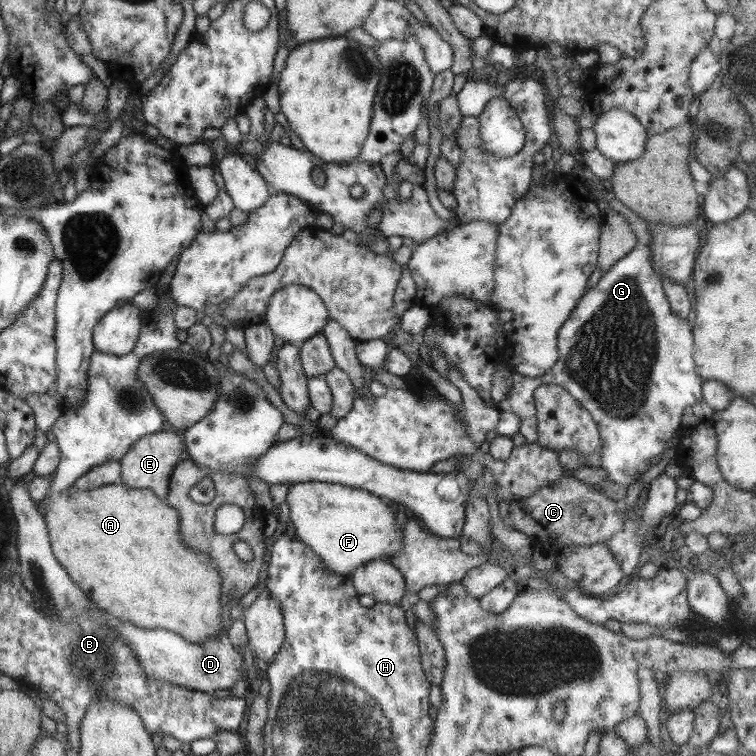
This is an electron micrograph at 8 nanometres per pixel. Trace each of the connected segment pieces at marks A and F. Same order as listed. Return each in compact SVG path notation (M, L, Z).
M122 482L102 485L89 490L75 489L71 485L61 490L60 493L47 497L42 508L41 514L46 525L52 554L55 556L57 562L63 566L69 578L78 586L78 590L82 594L85 594L85 597L93 602L95 607L105 613L112 614L114 617L120 618L122 621L132 622L135 626L142 629L165 629L174 632L190 643L214 639L221 631L226 632L227 626L223 625L223 622L229 620L225 615L221 614L221 582L219 575L217 575L217 570L214 569L211 559L207 555L195 553L189 547L185 547L185 543L181 543L181 539L179 539L179 516L177 516L177 511L167 505L164 500L158 499L151 490L132 489L126 487Z
M300 482L288 485L285 502L289 508L289 521L295 529L295 538L337 575L350 576L357 566L377 559L388 561L391 556L401 552L403 526L396 528L396 512L391 511L387 502L377 495L328 482Z

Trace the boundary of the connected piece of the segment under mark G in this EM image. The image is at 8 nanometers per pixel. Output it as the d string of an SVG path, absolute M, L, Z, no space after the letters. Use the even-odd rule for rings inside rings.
M636 244L623 258L614 262L593 287L587 288L574 306L569 319L557 331L557 362L543 376L537 378L512 373L509 376L511 388L497 406L498 410L511 411L520 416L518 432L527 443L533 443L537 424L534 390L543 384L560 386L591 415L602 444L600 468L606 472L606 478L611 484L624 487L639 482L642 474L648 470L651 458L660 456L664 452L666 441L682 431L679 422L683 408L702 400L703 380L695 370L694 346L689 325L687 320L672 314L662 287L661 275L653 268L651 255L647 246ZM597 362L599 368L605 366L605 376L601 374L599 380Z

